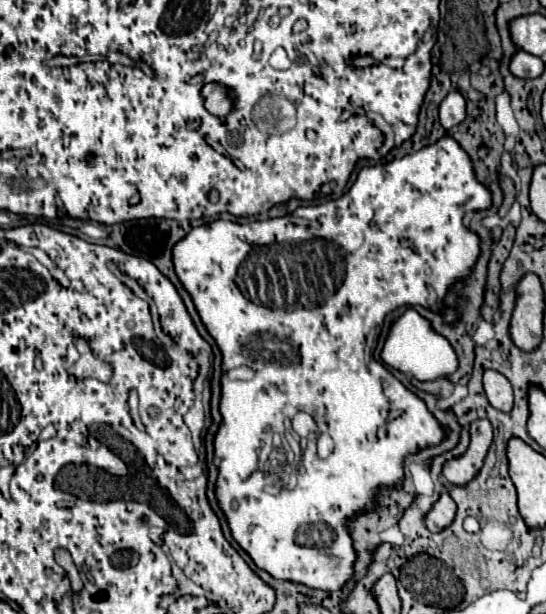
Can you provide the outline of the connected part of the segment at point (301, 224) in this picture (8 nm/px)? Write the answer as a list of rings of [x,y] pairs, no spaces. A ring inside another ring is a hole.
[[[444,134],[436,144],[430,144],[414,154],[408,154],[400,160],[392,160],[388,164],[382,166],[364,166],[362,172],[358,174],[356,182],[350,186],[350,190],[338,198],[338,200],[330,200],[318,206],[304,206],[298,208],[292,216],[284,216],[284,218],[272,218],[272,220],[262,220],[262,222],[250,222],[250,224],[236,224],[230,220],[216,220],[212,224],[204,224],[194,228],[188,238],[184,238],[184,242],[176,244],[174,250],[174,268],[178,278],[182,280],[184,288],[192,294],[196,310],[200,312],[200,318],[204,322],[204,326],[208,328],[208,332],[212,334],[212,338],[216,340],[224,360],[222,360],[222,368],[224,370],[232,370],[236,366],[250,366],[256,376],[252,380],[230,380],[228,374],[224,374],[222,380],[222,400],[220,400],[220,414],[224,424],[220,426],[218,434],[216,434],[216,442],[214,442],[214,450],[216,450],[216,458],[220,460],[218,468],[218,482],[216,482],[216,496],[220,502],[222,512],[228,518],[230,530],[234,540],[250,554],[250,558],[254,560],[254,564],[262,570],[266,570],[270,576],[278,578],[278,580],[290,580],[296,584],[304,584],[308,588],[316,588],[316,590],[326,590],[326,592],[334,592],[340,590],[354,574],[354,562],[356,562],[356,550],[354,550],[354,542],[348,530],[348,522],[358,516],[358,514],[366,514],[378,508],[378,494],[382,488],[394,488],[400,490],[404,484],[404,460],[424,448],[430,446],[438,446],[448,430],[442,428],[438,424],[438,420],[434,418],[434,414],[426,408],[426,402],[422,398],[418,398],[414,392],[410,392],[382,362],[378,362],[372,356],[372,350],[376,346],[376,342],[372,342],[372,346],[368,348],[368,336],[380,332],[384,318],[388,312],[400,308],[400,306],[422,306],[422,308],[434,308],[440,310],[440,314],[446,318],[444,322],[448,326],[456,324],[462,314],[458,306],[444,306],[444,298],[446,292],[456,284],[456,282],[466,282],[470,272],[474,270],[474,264],[480,256],[480,236],[476,232],[472,232],[470,228],[464,226],[464,214],[466,214],[466,204],[468,210],[488,210],[492,206],[492,194],[490,190],[478,182],[474,168],[472,168],[472,160],[470,156],[464,152],[464,148],[450,136]],[[298,412],[306,412],[316,420],[316,426],[320,428],[320,432],[328,432],[332,440],[336,442],[334,452],[328,458],[318,458],[316,456],[316,446],[314,446],[314,434],[308,436],[308,446],[302,450],[302,456],[296,460],[296,474],[298,474],[298,484],[292,490],[280,490],[278,494],[268,494],[264,492],[264,484],[262,488],[254,488],[254,482],[246,482],[252,472],[258,470],[258,448],[262,442],[262,434],[264,430],[270,426],[272,432],[278,432],[284,436],[284,420],[292,420],[292,416]]]

